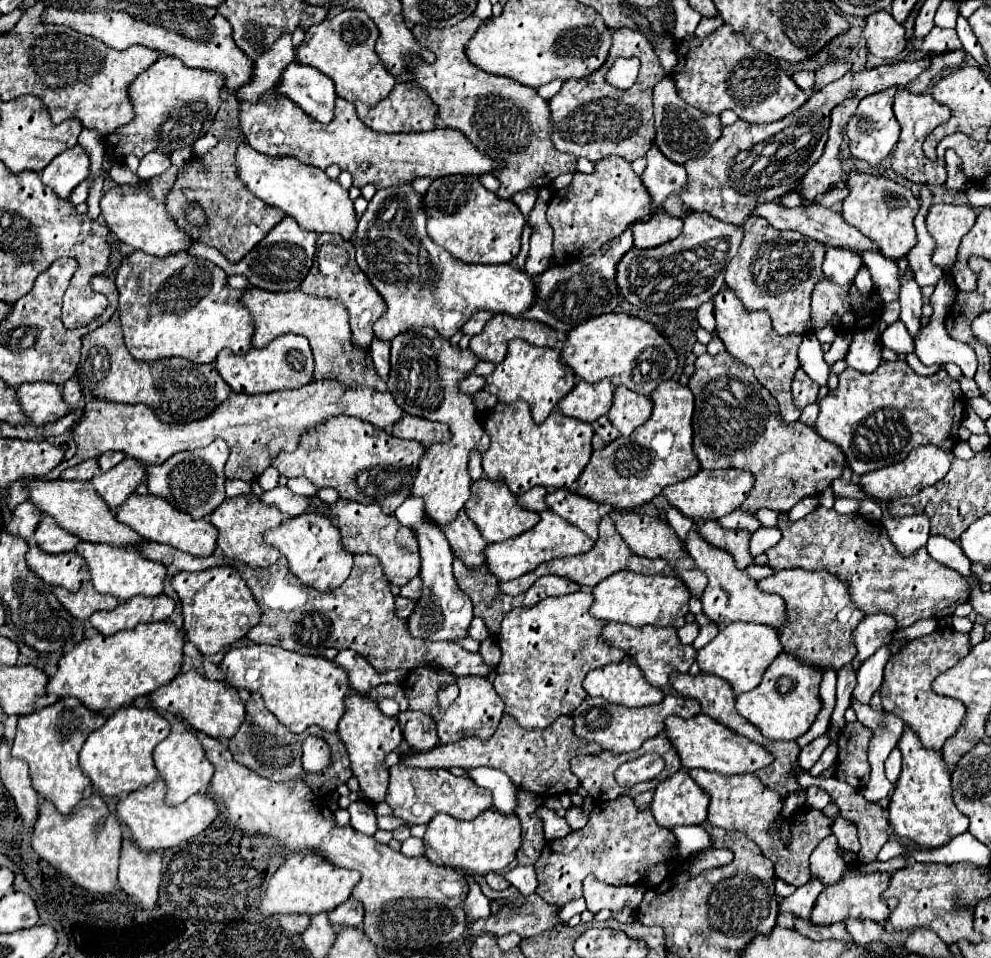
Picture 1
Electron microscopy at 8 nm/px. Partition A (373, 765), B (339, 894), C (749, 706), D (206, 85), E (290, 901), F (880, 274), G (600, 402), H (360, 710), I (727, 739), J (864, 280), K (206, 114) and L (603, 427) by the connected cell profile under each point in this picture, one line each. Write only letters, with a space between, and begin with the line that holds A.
A H
B E
C
D K
F
G
I
J
L

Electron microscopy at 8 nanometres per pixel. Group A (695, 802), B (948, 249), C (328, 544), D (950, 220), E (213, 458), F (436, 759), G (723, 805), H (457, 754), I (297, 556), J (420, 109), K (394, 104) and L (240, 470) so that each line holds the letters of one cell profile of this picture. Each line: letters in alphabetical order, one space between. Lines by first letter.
A
B D
C I
E
F H
G
J K
L

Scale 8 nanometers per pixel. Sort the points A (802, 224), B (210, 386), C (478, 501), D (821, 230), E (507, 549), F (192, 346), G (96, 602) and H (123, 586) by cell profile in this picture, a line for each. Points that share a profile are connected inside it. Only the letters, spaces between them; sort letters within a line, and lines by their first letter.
A D
B
C
E
F
G
H

